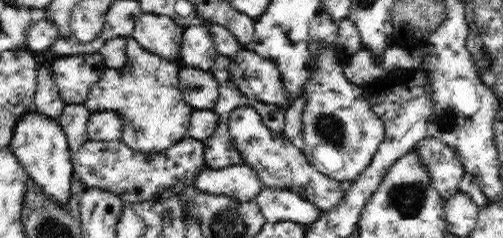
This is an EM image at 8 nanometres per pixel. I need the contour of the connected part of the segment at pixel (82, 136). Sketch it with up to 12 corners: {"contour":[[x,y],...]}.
{"contour":[[67,104],[57,121],[71,152],[89,141],[91,110]]}

